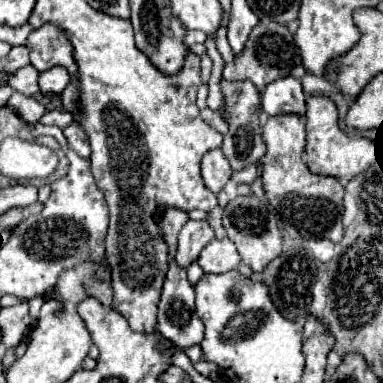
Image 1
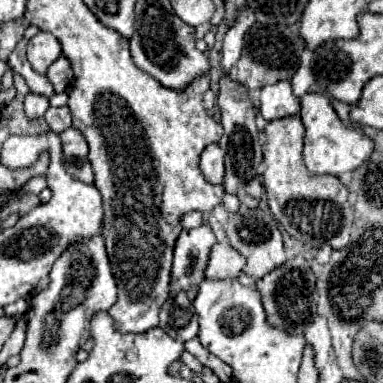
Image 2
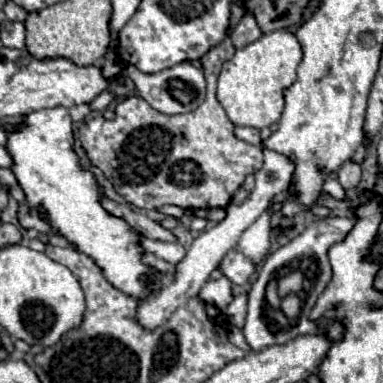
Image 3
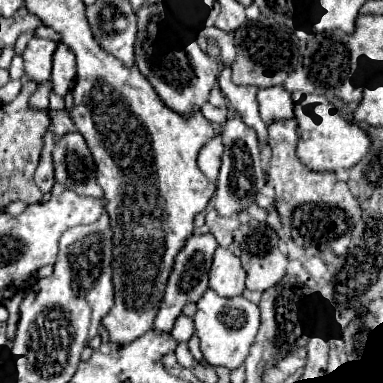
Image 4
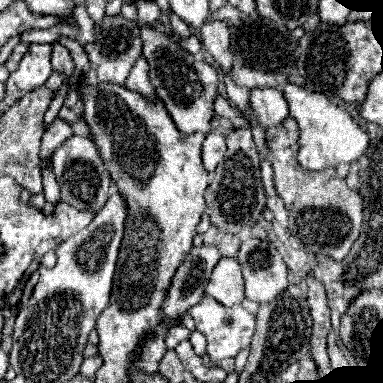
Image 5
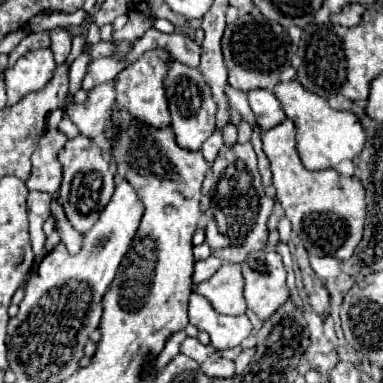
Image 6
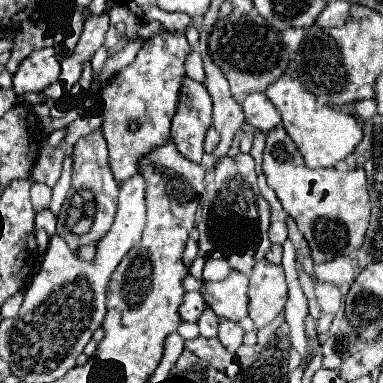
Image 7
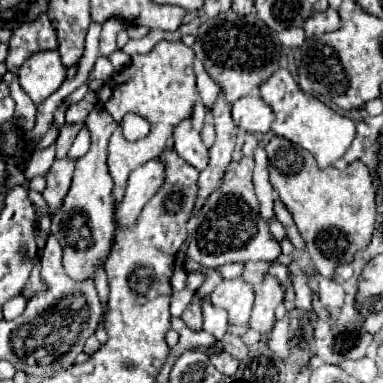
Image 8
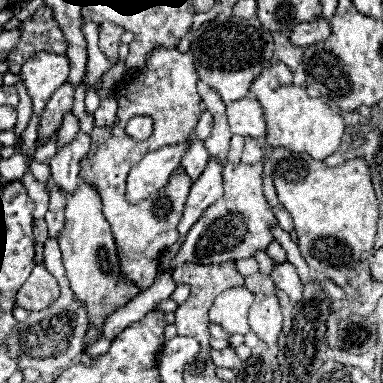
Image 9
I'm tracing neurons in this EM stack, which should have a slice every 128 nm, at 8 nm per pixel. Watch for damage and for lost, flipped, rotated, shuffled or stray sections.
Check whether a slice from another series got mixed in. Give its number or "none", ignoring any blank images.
3

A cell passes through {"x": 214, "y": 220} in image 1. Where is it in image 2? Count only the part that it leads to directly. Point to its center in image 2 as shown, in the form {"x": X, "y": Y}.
{"x": 219, "y": 217}

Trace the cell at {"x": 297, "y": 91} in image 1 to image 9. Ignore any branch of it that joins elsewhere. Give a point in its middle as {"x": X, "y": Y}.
{"x": 246, "y": 118}

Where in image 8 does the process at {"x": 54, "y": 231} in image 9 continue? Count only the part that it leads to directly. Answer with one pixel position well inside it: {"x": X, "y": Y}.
{"x": 59, "y": 178}

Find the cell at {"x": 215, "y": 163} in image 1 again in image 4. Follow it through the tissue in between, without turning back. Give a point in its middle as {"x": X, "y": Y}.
{"x": 209, "y": 159}

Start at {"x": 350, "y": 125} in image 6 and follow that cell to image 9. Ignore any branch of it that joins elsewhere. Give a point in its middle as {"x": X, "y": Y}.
{"x": 294, "y": 121}

